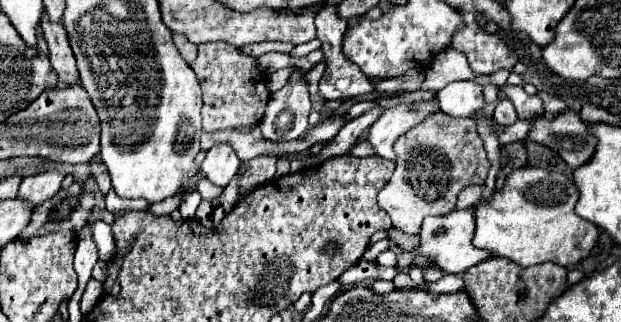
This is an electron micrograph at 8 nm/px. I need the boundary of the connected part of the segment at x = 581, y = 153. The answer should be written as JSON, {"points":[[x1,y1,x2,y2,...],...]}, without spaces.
{"points":[[566,111,552,121,544,115,530,119,530,131,526,139,550,147,572,169,586,163,596,145,596,139,588,133,588,125,574,111]]}

